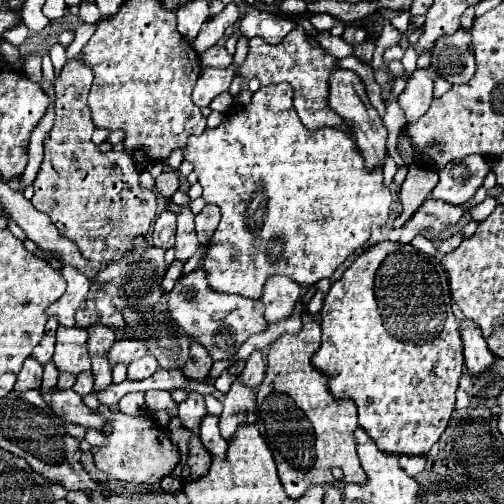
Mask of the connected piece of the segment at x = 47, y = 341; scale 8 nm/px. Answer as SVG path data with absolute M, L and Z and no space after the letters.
M45 336L33 350L33 358L39 362L39 364L47 364L51 362L53 358L53 348L55 348L55 338L53 336Z

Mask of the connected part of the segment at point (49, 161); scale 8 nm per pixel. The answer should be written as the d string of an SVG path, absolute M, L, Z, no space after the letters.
M69 60L55 80L55 124L49 136L45 138L45 156L39 168L39 174L33 182L35 194L31 198L33 206L45 212L51 222L59 228L61 234L71 238L81 254L95 262L95 264L109 264L113 260L121 260L125 252L133 250L135 238L145 238L155 216L157 216L157 202L153 190L145 190L139 186L139 172L125 152L99 152L99 148L91 142L91 134L95 130L89 108L87 108L87 94L91 88L93 72L81 60Z

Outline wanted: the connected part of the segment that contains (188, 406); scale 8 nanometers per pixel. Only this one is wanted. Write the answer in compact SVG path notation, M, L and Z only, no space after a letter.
M189 392L189 398L179 404L179 416L177 418L181 420L183 428L187 428L193 434L197 434L205 414L207 414L207 410L205 410L203 396L197 394L197 392Z

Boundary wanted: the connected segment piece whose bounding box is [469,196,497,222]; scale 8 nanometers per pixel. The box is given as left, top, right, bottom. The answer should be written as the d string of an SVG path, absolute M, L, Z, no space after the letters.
M487 196L481 204L473 204L471 210L469 210L469 214L471 214L471 218L473 218L475 222L483 222L483 220L495 210L495 206L497 206L495 198L489 198L489 196Z

